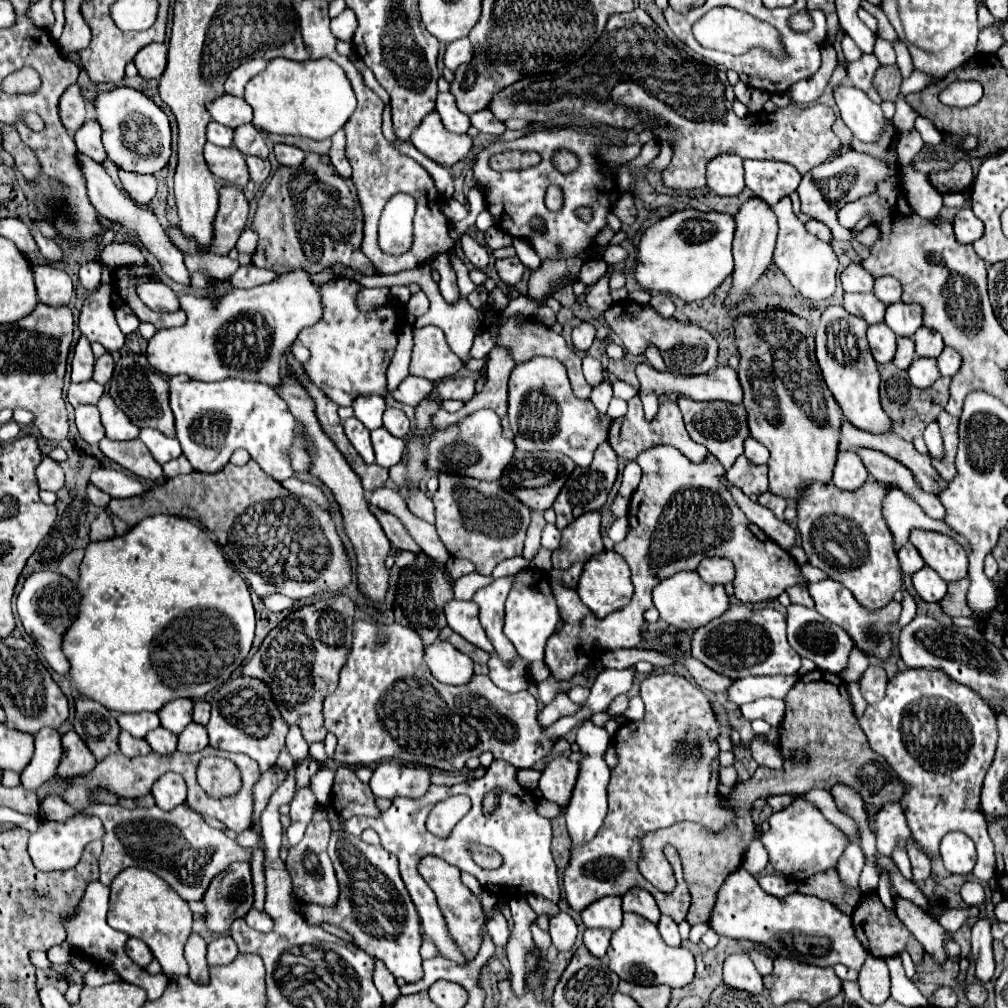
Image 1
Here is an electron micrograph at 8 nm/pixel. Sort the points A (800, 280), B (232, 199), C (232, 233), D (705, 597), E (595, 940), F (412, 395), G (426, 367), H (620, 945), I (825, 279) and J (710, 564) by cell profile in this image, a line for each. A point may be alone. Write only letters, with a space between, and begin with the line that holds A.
A I
B C
D
E
F
G
H
J

